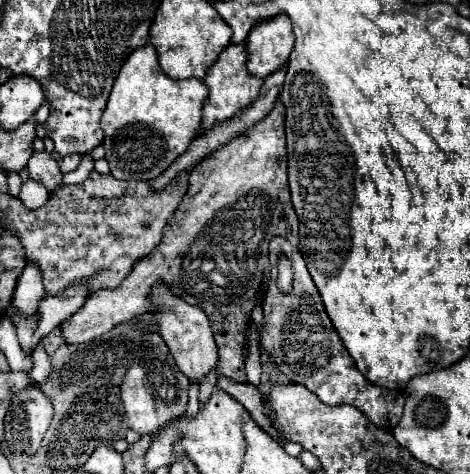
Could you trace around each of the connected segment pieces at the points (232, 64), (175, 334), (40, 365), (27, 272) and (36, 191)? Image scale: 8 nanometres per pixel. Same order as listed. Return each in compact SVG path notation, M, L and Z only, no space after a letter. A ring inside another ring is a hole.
M230 44L222 50L220 58L216 60L216 64L208 70L204 84L210 90L210 98L204 104L204 122L202 122L202 132L206 132L208 128L236 116L238 112L242 112L248 104L252 104L262 88L262 80L252 76L246 68L246 48L244 44Z
M158 284L154 290L156 292L152 294L152 300L156 304L160 304L160 310L154 312L160 336L164 338L166 346L170 348L170 354L174 356L180 370L188 376L188 380L192 384L200 384L212 370L218 368L218 348L216 348L216 342L212 336L210 322L200 308L190 306L182 298L174 296L168 286Z
M38 344L36 350L34 350L34 354L32 354L32 358L34 358L34 368L32 368L30 376L32 376L32 380L40 386L40 384L50 376L50 368L52 368L52 366L50 366L50 356L46 354L44 346Z
M28 262L16 284L16 296L14 296L12 304L16 308L20 308L22 314L32 314L44 296L46 296L46 292L44 292L40 268L34 262Z
M26 180L22 184L22 188L20 188L20 194L18 194L18 198L22 200L22 204L26 208L30 208L30 210L36 210L36 208L44 206L46 200L48 200L48 196L50 196L48 190L42 184L34 182L34 180Z

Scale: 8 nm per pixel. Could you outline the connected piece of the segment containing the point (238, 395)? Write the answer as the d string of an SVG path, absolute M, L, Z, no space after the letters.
M220 376L218 378L218 388L222 388L226 394L230 394L232 398L236 398L248 412L250 416L254 418L254 422L270 434L270 422L268 418L264 416L264 402L262 402L262 394L258 392L256 386L252 384L238 384L238 382L232 382L230 378L226 376Z

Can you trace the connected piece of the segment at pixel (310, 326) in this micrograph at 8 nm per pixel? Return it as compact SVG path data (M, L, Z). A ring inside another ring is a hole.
M274 238L270 242L270 262L272 262L272 278L270 278L268 294L264 298L264 322L266 324L260 330L262 348L272 356L276 366L282 370L282 374L286 374L294 384L306 386L324 404L356 406L378 428L388 430L388 432L394 430L404 410L404 396L400 396L400 392L396 390L374 386L356 370L354 360L350 358L344 344L340 344L340 338L324 310L324 304L306 270L306 262L302 254L294 246L290 246L288 240ZM280 256L294 258L294 290L290 292L290 296L282 294L274 282L276 264Z

